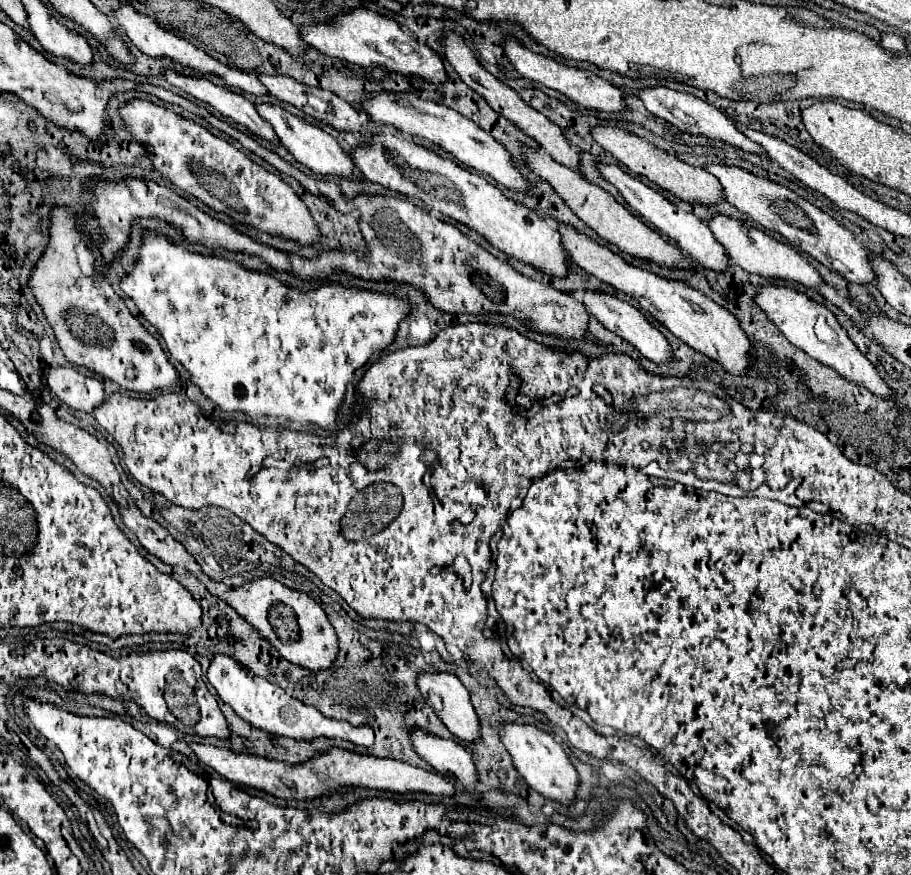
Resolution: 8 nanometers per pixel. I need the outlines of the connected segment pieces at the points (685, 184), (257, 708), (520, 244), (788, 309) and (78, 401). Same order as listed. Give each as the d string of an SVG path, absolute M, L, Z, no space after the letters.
M597 126L593 128L593 138L607 150L611 152L621 164L625 164L629 170L633 170L639 176L645 176L649 182L657 184L659 188L671 192L673 196L687 200L691 204L703 204L703 206L713 206L719 200L723 200L723 186L719 184L719 180L715 180L713 174L709 174L703 168L695 168L689 166L681 160L677 160L675 156L655 148L653 144L649 144L647 140L633 136L621 128L609 128L609 126Z
M225 654L213 656L211 666L207 670L207 680L217 690L219 698L225 704L229 704L243 720L247 720L255 728L261 728L269 734L285 736L285 738L293 738L293 740L305 740L305 742L311 742L315 738L339 738L339 740L347 740L347 742L351 742L355 746L363 746L363 748L373 746L375 734L373 734L371 726L351 726L349 722L325 718L313 706L307 706L307 704L291 698L279 686L271 684L269 680L265 680L261 676L251 674L247 668L243 668L231 656L225 656Z
M389 134L375 136L371 146L357 146L351 154L369 182L381 184L383 188L399 192L407 198L421 200L431 210L475 230L509 258L529 264L549 276L565 278L569 274L569 254L561 244L559 232L537 212L505 198L497 186L487 182L477 172L463 168L455 160L441 158L423 146Z
M783 286L761 288L759 294L755 296L755 302L769 316L769 320L773 320L775 326L785 334L785 338L791 344L795 344L797 348L801 348L805 354L809 354L811 358L819 360L821 364L833 368L845 380L865 386L875 396L881 396L881 398L893 396L893 390L885 384L885 380L879 376L875 366L859 352L859 348L849 340L847 332L839 326L835 316L823 304L817 304L817 302L809 300L805 294L799 294L799 292L795 292L791 288L783 288Z
M73 366L53 368L47 376L49 388L73 410L93 412L105 402L103 384L77 372Z

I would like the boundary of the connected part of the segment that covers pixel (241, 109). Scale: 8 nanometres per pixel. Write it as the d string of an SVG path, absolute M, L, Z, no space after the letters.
M173 70L167 72L167 82L177 86L179 90L191 94L193 98L209 104L215 108L223 118L229 118L241 126L245 126L255 136L261 136L263 140L281 146L275 130L267 120L263 120L257 112L257 108L243 96L231 92L229 88L221 88L205 78L191 78L191 76L179 76Z

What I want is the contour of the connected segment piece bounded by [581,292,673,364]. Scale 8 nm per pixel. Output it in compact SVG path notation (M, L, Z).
M583 292L581 300L587 304L589 312L611 332L615 332L617 336L621 336L623 340L631 342L645 358L649 358L655 364L667 364L673 362L673 348L669 344L669 340L629 302L619 300L617 296L611 294L603 294L603 292Z

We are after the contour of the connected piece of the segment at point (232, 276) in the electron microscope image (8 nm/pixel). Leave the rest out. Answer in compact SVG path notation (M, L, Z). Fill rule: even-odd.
M147 232L145 234L145 240L143 240L143 246L141 246L141 258L139 258L139 262L135 264L135 268L133 268L133 272L131 274L127 274L127 276L123 276L123 280L121 280L121 288L123 288L123 292L135 302L135 306L139 308L139 312L141 312L141 316L145 318L145 320L149 320L149 324L153 324L155 328L157 328L157 332L161 332L161 336L163 336L163 340L165 340L165 344L167 344L167 350L169 350L169 354L173 356L173 360L177 360L177 362L181 362L189 372L191 372L191 376L193 376L193 382L203 390L203 394L207 396L207 398L211 398L213 400L213 404L215 406L219 406L221 410L225 410L225 412L245 412L247 416L251 416L255 422L259 422L261 420L261 416L263 414L267 414L271 420L273 420L273 424L275 426L283 426L285 422L293 422L293 424L315 424L315 426L319 426L319 428L323 428L323 430L335 430L335 426L337 426L337 408L339 408L339 404L341 404L341 400L343 400L343 394L345 394L345 386L347 386L347 382L351 380L351 376L353 376L353 372L357 370L357 368L361 368L369 358L371 358L371 354L373 352L381 352L387 344L391 344L393 342L393 338L395 338L395 332L397 332L397 326L399 326L399 322L401 322L401 318L405 318L411 310L409 310L409 302L405 302L405 300L399 300L399 298L393 298L393 296L387 296L387 294L377 294L377 292L367 292L367 290L355 290L355 288L343 288L343 286L337 286L337 284L321 284L317 290L309 290L307 294L305 292L299 292L297 288L287 288L287 286L283 286L279 280L275 280L273 276L269 276L269 274L261 274L261 272L251 272L251 270L245 270L243 266L239 266L237 262L231 262L231 260L223 260L223 258L215 258L215 256L199 256L199 254L191 254L191 252L187 252L185 248L181 248L181 246L177 246L177 244L171 244L165 236L161 236L161 234L151 234L151 232Z

